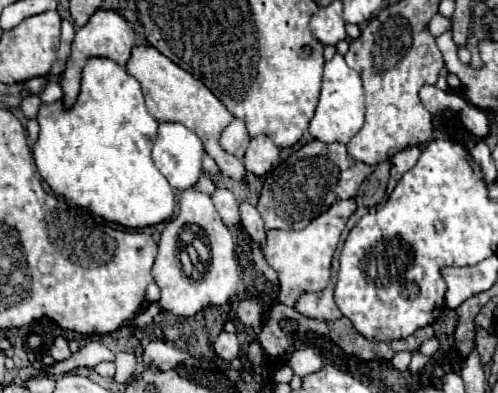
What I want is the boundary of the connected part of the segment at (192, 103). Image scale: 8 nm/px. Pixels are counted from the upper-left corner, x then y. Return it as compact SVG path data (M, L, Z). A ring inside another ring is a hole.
M135 46L133 54L127 62L127 72L141 82L147 110L149 110L149 114L153 114L153 118L157 118L157 122L179 122L179 124L187 126L189 130L193 130L203 140L205 152L217 162L219 170L229 178L243 180L243 176L245 176L243 162L237 160L235 156L227 154L219 144L219 136L233 120L233 114L201 80L197 80L189 72L181 70L175 62L171 62L167 56L163 56L153 46Z

